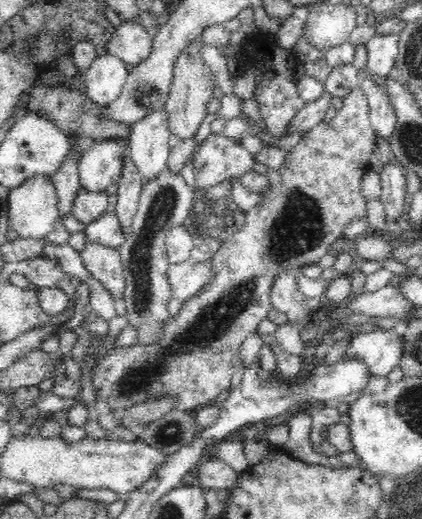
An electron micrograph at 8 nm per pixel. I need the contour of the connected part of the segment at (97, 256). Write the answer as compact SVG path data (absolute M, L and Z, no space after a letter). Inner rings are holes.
M87 241L81 255L91 276L103 286L114 302L120 302L126 288L120 252Z

